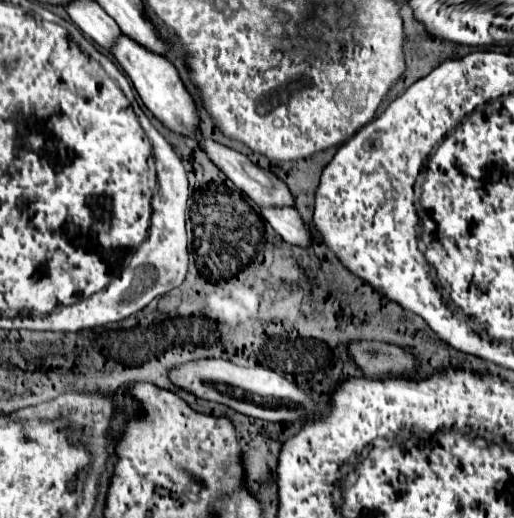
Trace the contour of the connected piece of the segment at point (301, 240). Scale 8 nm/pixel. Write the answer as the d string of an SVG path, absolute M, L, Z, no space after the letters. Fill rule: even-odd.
M259 207L261 215L265 215L265 221L287 241L299 247L305 247L311 243L311 231L309 227L299 219L297 211L293 207Z

